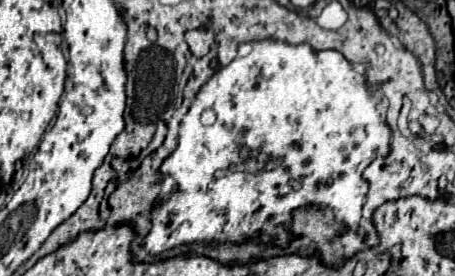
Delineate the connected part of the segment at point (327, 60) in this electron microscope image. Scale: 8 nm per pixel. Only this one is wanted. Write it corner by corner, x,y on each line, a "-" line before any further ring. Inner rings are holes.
267,38
253,40
247,56
237,56
227,66
219,66
213,60
211,68
213,76
201,86
187,116
179,124
177,148
159,166
159,172
165,178
173,178
175,190
169,198
151,208
151,230
143,240
143,248
151,256
157,256
165,250
195,242
245,244
261,234
269,236
265,246
287,248
294,236
288,230
285,232
285,226
291,221
293,210
303,206
325,206
335,218
341,218
345,226
351,226
359,238
365,240
366,232
359,220
361,208
367,202
369,186
363,172
375,158
387,158
391,152
391,128
383,122
377,110
377,102
381,100
377,96
379,86
367,82
363,64
351,64
337,50
319,52
305,42
293,46
283,40
-
205,110
215,112
215,122
211,126
203,126
201,122
-
239,142
245,142
253,154
265,152
261,170
227,170
241,162
239,154
235,154

